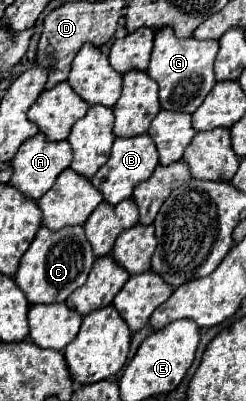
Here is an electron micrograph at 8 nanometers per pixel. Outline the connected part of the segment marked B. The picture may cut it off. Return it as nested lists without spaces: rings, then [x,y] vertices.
[[[141,134],[137,138],[117,138],[113,142],[113,148],[111,148],[111,156],[109,160],[97,170],[97,174],[91,178],[91,184],[103,194],[105,202],[109,202],[111,206],[131,198],[133,194],[133,188],[147,180],[155,166],[159,164],[159,158],[157,158],[157,150],[155,150],[155,144],[151,142],[151,138],[147,134]]]

